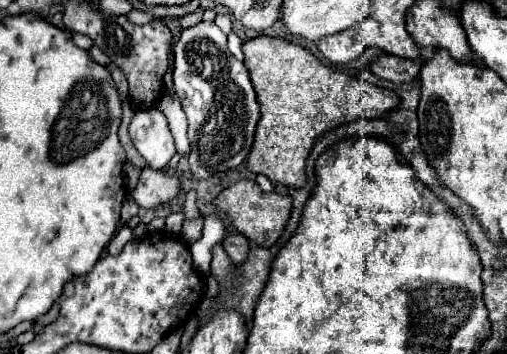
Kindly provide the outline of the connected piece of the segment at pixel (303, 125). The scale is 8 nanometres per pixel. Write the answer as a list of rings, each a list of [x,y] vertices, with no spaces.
[[[259,36],[243,44],[243,54],[261,104],[261,118],[247,168],[255,174],[265,174],[273,184],[289,188],[305,186],[305,162],[319,136],[361,118],[383,118],[401,104],[401,96],[395,90],[379,88],[333,70],[303,46],[287,40]]]

